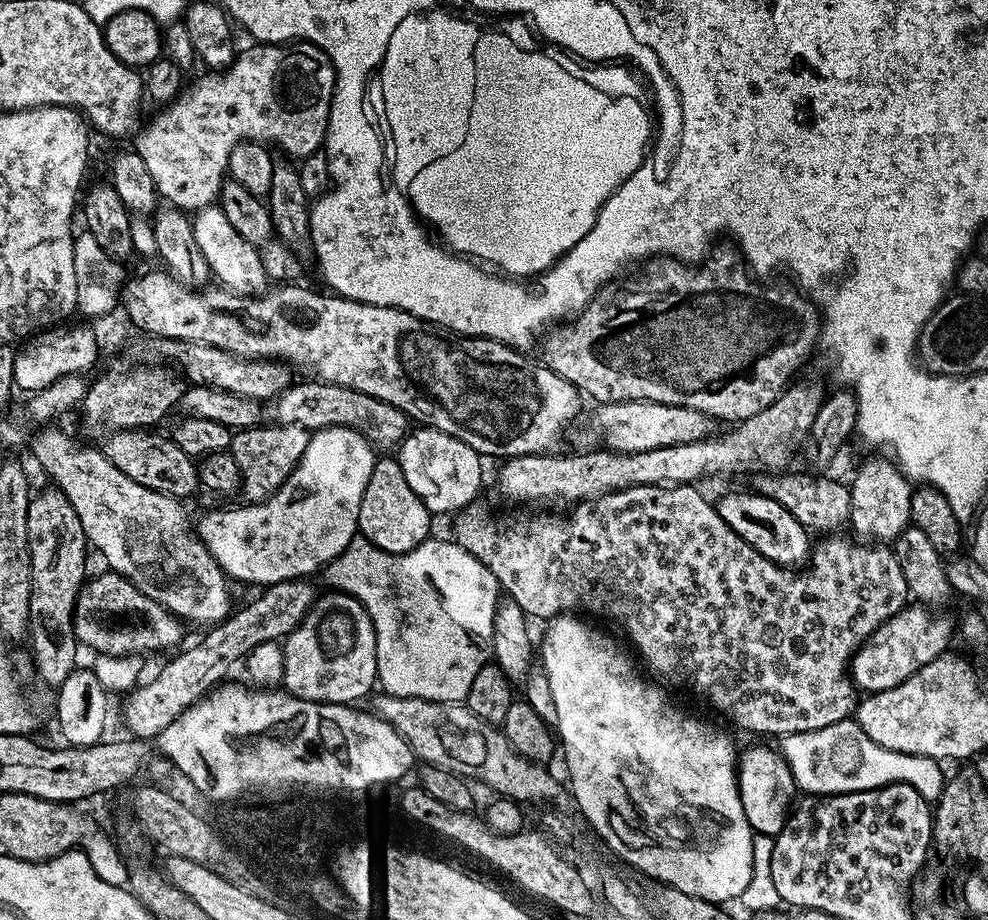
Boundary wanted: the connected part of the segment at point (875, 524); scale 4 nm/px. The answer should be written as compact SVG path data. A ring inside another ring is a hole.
M891 459L868 460L850 481L852 515L850 528L857 537L868 542L895 542L912 519L910 502L914 491L907 476ZM865 536L865 537L864 537Z

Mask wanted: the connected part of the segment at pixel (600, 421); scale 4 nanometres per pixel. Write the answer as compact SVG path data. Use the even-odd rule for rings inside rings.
M618 400L600 404L588 420L588 432L601 440L605 449L614 452L649 452L675 444L707 439L713 432L713 419L704 412L686 406L670 406L649 400Z

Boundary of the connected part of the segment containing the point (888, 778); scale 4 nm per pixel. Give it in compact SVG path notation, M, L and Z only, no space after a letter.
M852 718L834 722L834 726L822 726L822 730L791 732L779 741L778 748L793 772L797 789L804 794L837 796L843 792L885 788L887 784L909 784L924 800L935 802L946 783L941 761L886 750L886 746L878 746L878 742L871 740Z

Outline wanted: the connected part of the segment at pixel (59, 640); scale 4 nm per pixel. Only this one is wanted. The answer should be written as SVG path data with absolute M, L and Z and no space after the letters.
M49 486L29 501L27 541L30 544L31 556L28 638L29 641L32 640L34 664L41 680L52 688L59 688L78 666L80 644L72 631L72 618L77 594L88 578L86 550L88 551L89 547L78 514L59 488Z

